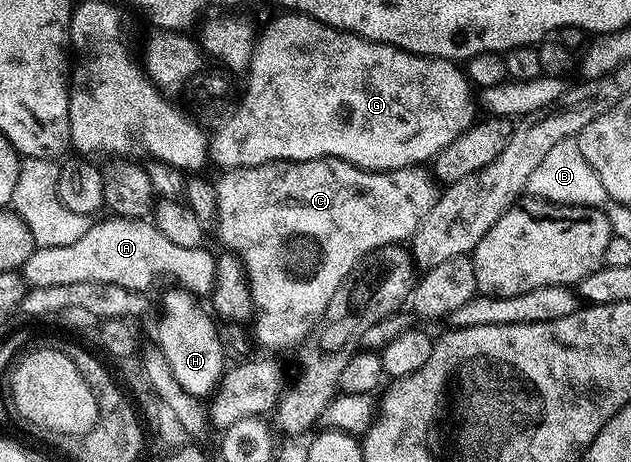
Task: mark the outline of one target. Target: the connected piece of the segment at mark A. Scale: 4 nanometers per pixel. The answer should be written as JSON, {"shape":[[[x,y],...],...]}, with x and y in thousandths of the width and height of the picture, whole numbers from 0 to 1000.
{"shape":[[[171,470],[165,483],[146,481],[144,491],[135,504],[135,513],[116,522],[116,530],[90,530],[89,535],[57,535],[55,543],[40,565],[33,580],[33,593],[49,621],[109,617],[116,610],[163,610],[184,613],[195,619],[204,632],[231,632],[233,619],[244,604],[257,595],[273,595],[284,604],[282,613],[288,623],[301,630],[312,643],[328,643],[341,617],[341,552],[328,545],[326,532],[288,535],[274,530],[261,504],[246,489],[244,481],[231,472],[187,472]]]}

